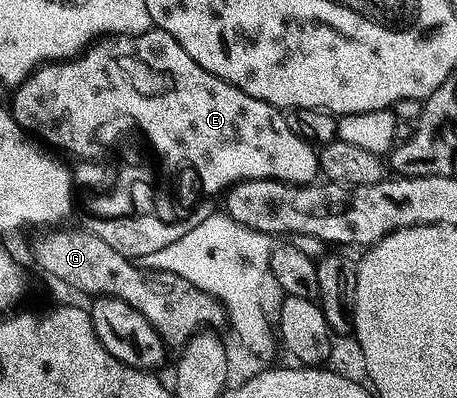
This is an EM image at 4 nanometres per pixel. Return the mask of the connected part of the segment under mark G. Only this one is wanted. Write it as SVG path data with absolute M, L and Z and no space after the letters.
M54 231L37 244L37 260L43 271L50 272L52 279L65 282L94 298L110 296L127 302L127 306L139 310L139 314L155 326L170 349L184 349L194 336L226 327L224 305L211 294L199 290L198 286L175 274L140 269L132 259L123 257L119 250L113 250L110 241L100 234L92 236L89 232L65 231Z

